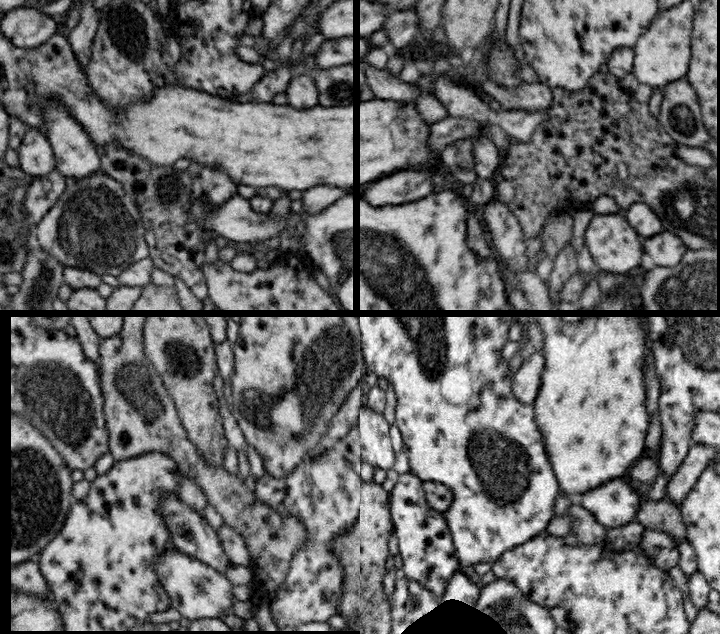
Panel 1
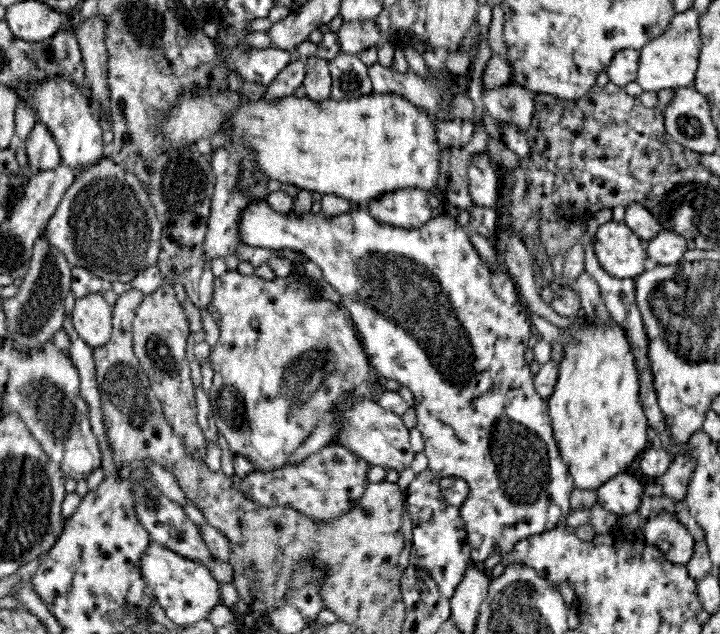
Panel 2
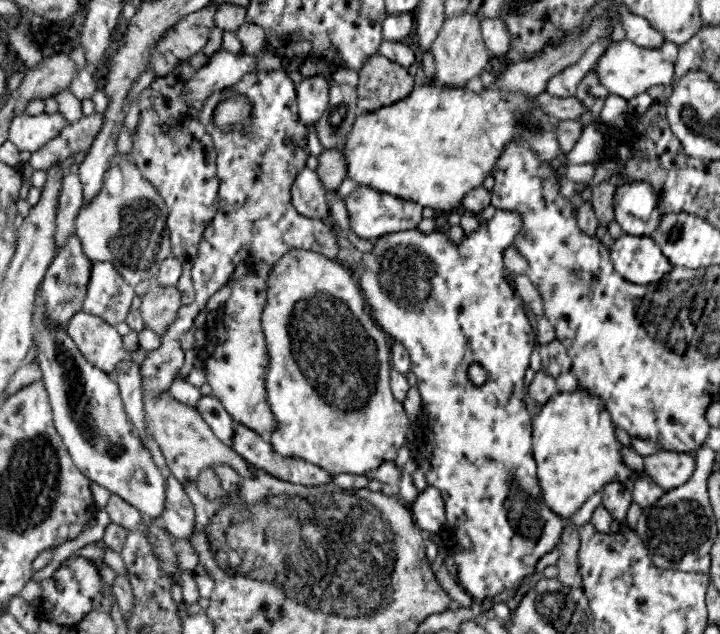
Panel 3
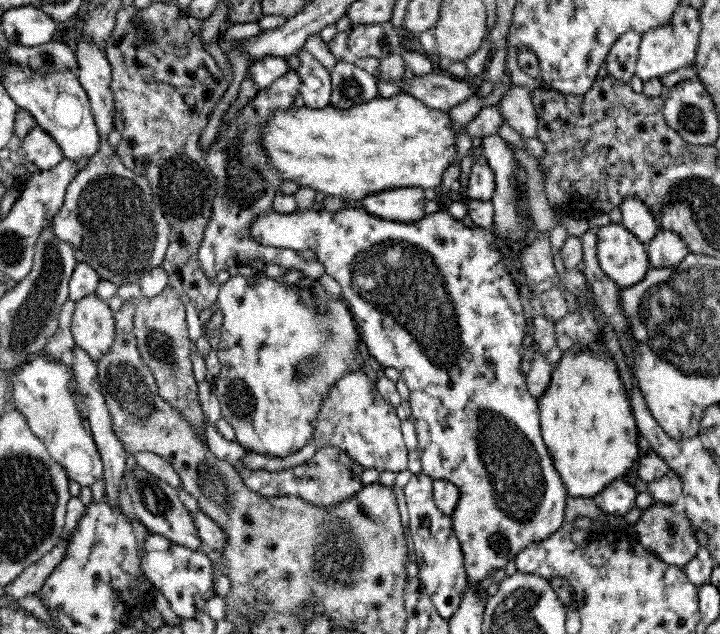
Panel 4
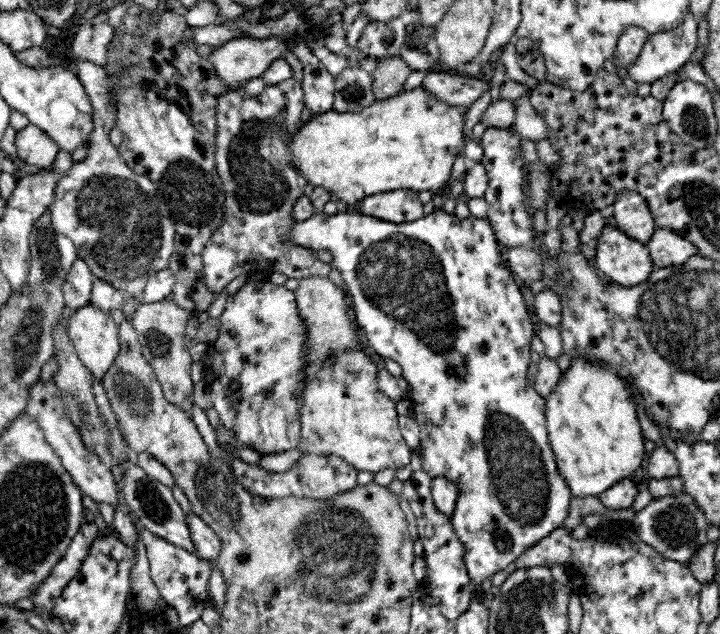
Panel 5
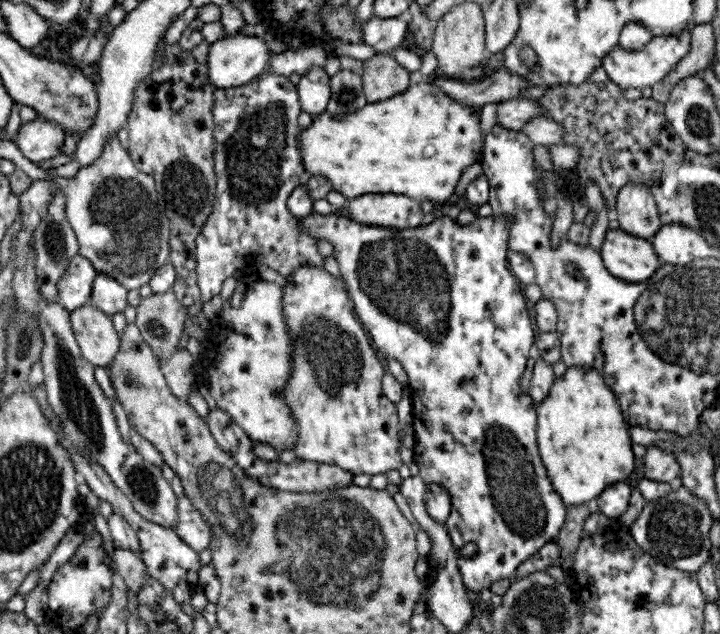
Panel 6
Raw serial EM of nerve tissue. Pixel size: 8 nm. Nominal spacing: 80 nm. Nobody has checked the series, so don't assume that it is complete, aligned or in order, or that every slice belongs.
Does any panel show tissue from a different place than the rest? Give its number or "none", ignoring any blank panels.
none

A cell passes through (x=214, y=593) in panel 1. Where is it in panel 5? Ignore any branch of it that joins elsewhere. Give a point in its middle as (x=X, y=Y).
(x=180, y=578)

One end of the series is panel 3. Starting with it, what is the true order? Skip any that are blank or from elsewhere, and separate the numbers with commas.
3, 6, 5, 4, 2, 1

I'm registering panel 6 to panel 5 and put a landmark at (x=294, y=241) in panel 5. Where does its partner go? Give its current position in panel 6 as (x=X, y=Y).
(x=284, y=235)

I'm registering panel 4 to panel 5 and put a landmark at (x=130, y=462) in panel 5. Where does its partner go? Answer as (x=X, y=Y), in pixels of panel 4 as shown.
(x=125, y=451)

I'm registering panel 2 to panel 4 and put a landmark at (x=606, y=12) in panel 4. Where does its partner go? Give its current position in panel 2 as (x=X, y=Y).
(x=606, y=24)

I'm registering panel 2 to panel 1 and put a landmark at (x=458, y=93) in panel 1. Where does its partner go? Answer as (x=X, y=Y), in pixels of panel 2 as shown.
(x=443, y=91)

